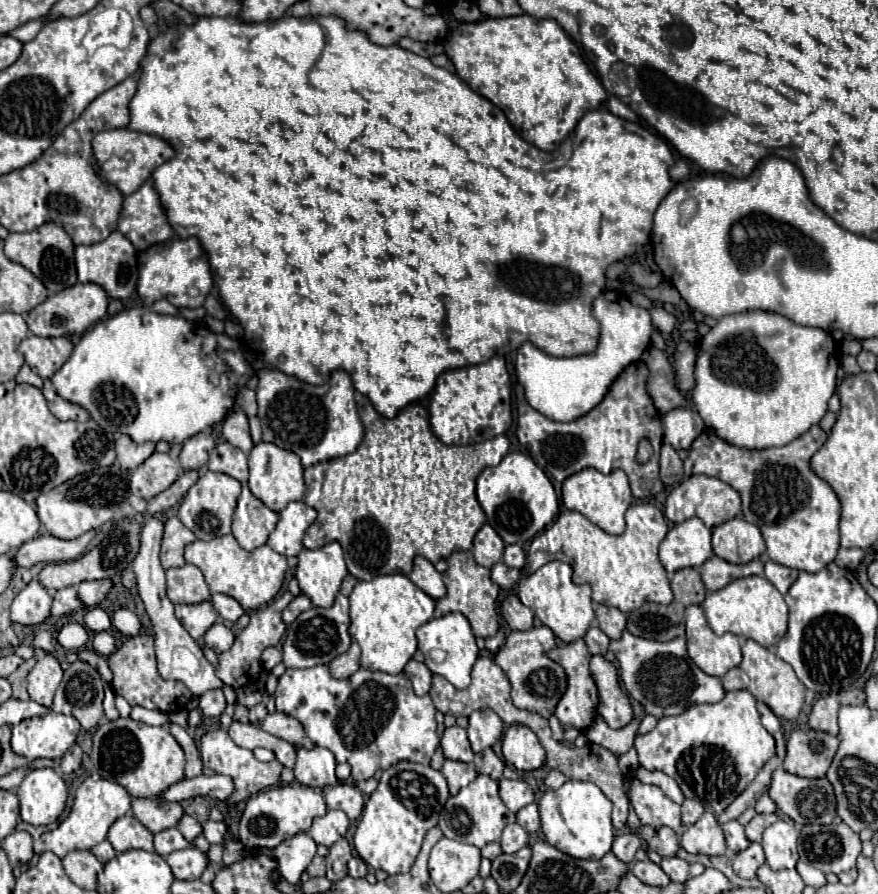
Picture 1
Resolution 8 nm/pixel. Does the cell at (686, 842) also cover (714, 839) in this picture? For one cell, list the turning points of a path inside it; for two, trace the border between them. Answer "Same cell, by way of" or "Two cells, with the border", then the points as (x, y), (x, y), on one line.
Same cell, by way of (706, 836)

